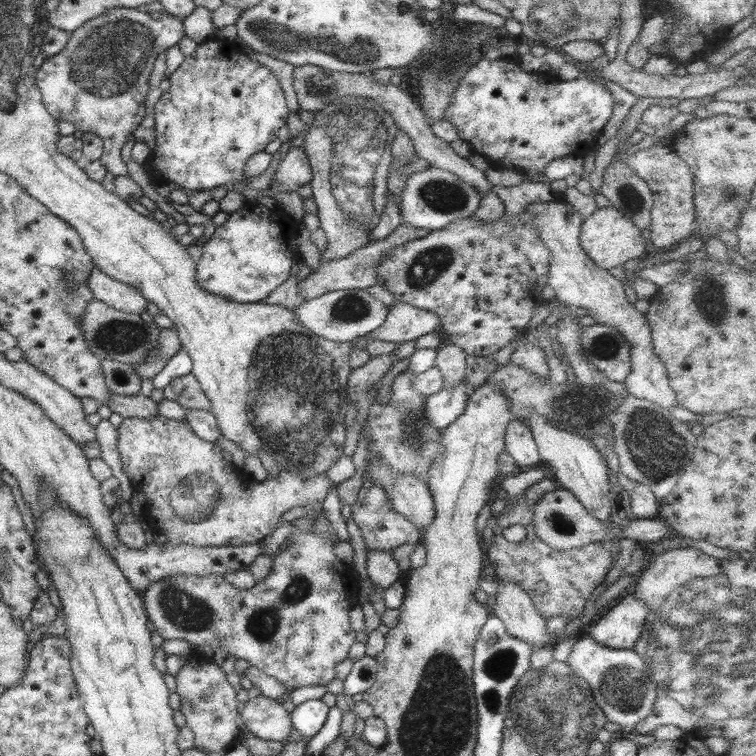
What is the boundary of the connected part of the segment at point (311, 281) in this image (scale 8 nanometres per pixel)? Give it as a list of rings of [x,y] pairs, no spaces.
[[[402,223],[392,234],[388,234],[385,240],[370,242],[359,250],[352,252],[348,257],[319,263],[319,268],[310,274],[304,281],[298,282],[298,294],[309,301],[312,298],[322,296],[328,292],[347,289],[368,289],[377,284],[377,271],[385,255],[388,255],[396,246],[404,245],[406,242],[425,237],[430,231],[416,228],[408,223]]]

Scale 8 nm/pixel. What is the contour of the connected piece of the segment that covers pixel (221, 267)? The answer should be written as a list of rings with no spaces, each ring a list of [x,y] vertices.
[[[250,193],[246,206],[233,212],[228,221],[216,227],[212,239],[208,239],[205,243],[198,242],[188,246],[187,252],[196,263],[196,283],[209,294],[232,299],[233,302],[244,304],[264,302],[272,291],[291,276],[292,264],[299,257],[296,239],[299,238],[300,225],[300,219],[293,220],[283,206],[269,209],[257,202],[255,193]]]

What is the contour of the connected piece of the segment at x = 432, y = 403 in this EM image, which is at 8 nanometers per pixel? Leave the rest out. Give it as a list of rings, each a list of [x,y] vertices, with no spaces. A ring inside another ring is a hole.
[[[465,380],[449,391],[442,389],[426,398],[426,420],[436,430],[443,430],[465,412],[467,400]]]

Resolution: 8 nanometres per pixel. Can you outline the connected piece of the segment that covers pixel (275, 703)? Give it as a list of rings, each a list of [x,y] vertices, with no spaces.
[[[259,695],[241,704],[239,711],[248,731],[262,740],[286,743],[292,735],[291,712],[278,700]]]

